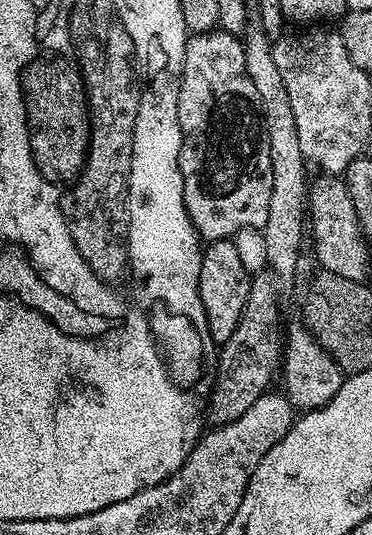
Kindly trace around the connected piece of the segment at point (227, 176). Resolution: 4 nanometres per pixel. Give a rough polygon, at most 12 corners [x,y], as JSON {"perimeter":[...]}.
{"perimeter":[[242,39],[186,40],[184,205],[203,240],[261,229],[272,157]]}

